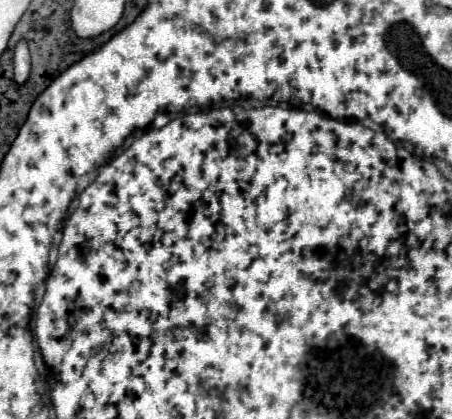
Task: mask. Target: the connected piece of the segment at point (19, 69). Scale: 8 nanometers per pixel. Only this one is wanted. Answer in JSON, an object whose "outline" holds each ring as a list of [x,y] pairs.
{"outline":[[[24,39],[17,42],[13,50],[13,66],[15,66],[15,80],[27,80],[31,70],[31,55]]]}

